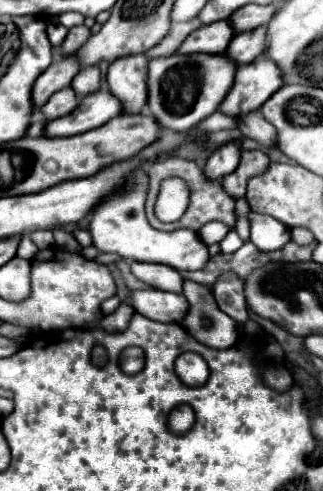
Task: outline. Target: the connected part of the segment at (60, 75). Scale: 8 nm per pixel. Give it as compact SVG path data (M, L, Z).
M62 58L58 62L54 62L44 74L40 74L38 80L34 82L34 88L32 88L34 110L40 110L54 92L70 86L72 78L78 72L80 72L80 68L74 58Z

